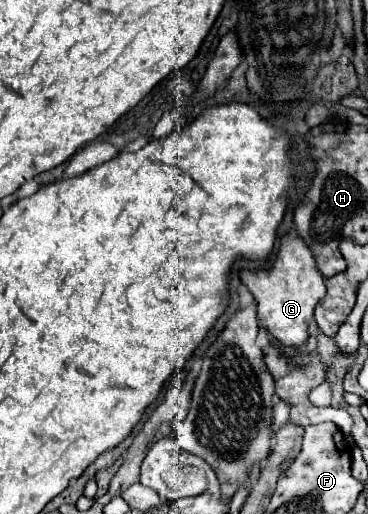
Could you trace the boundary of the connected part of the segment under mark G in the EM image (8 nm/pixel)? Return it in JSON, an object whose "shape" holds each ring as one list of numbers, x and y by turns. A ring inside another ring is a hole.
{"shape":[[284,236,282,248,268,270,248,270,240,272,242,284,252,292,258,302,258,316,264,328,284,346,302,348,308,342,308,326,314,316,316,304,324,298,326,286,324,276,318,272,314,256,302,238]]}

